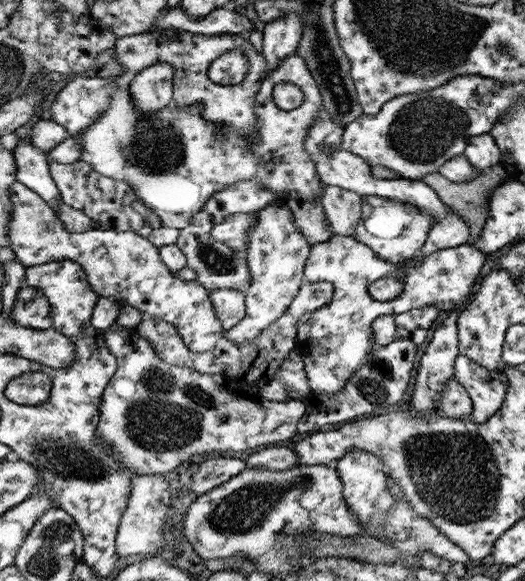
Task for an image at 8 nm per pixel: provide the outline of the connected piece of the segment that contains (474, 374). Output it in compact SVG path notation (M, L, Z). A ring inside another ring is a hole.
M459 355L454 378L468 390L472 398L472 421L485 423L503 407L507 399L509 378L504 370L490 370L472 358Z

